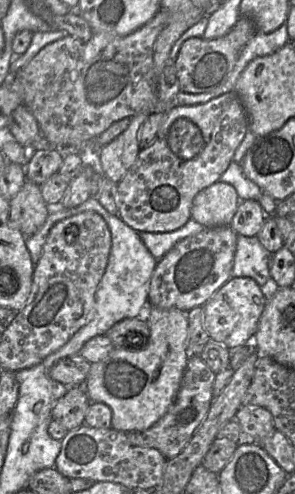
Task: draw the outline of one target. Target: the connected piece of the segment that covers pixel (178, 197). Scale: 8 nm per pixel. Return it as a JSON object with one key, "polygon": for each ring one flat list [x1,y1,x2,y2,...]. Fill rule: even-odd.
{"polygon":[[232,91,206,103,171,107,155,139,139,151,135,163,117,183,118,216,137,232,170,232,191,218,195,196,219,181,249,130,249,117,238,95]]}

